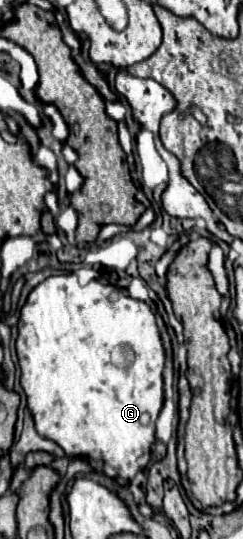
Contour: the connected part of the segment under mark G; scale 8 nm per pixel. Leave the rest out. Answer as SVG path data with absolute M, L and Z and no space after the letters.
M74 273L68 275L54 275L48 277L46 281L42 281L38 287L32 289L32 293L28 295L26 305L22 307L20 313L20 321L18 321L18 339L16 339L16 351L18 351L18 361L20 361L20 369L22 369L22 379L20 385L26 391L28 397L28 409L32 413L36 431L58 443L66 455L86 455L88 459L102 459L106 465L114 467L120 473L130 473L136 475L140 469L140 457L150 453L152 445L154 445L154 423L156 417L162 409L162 401L164 401L164 383L162 383L162 369L164 369L164 347L162 347L162 339L160 339L160 331L156 325L156 317L150 311L150 307L144 301L132 299L126 291L116 289L114 285L106 283L106 281L90 281L88 285L80 285L78 277Z

